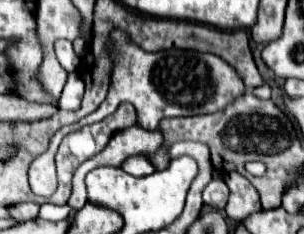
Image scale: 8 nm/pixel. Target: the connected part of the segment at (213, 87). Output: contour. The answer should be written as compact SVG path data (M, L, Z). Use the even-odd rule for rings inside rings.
M121 34L121 42L115 44L115 68L113 68L113 82L109 88L109 94L105 102L83 120L63 126L57 130L57 134L51 138L49 150L35 158L35 162L29 168L29 184L33 194L37 196L51 196L57 190L57 170L55 170L55 154L61 144L61 140L87 124L101 122L103 118L111 116L119 104L131 102L139 116L139 126L145 130L157 130L159 122L163 118L175 118L175 116L197 116L197 114L211 114L217 110L223 110L227 104L231 104L235 98L239 98L245 92L243 80L239 78L237 70L231 64L225 64L215 54L203 54L195 50L161 50L161 52L145 52L133 42L127 40L125 34Z

